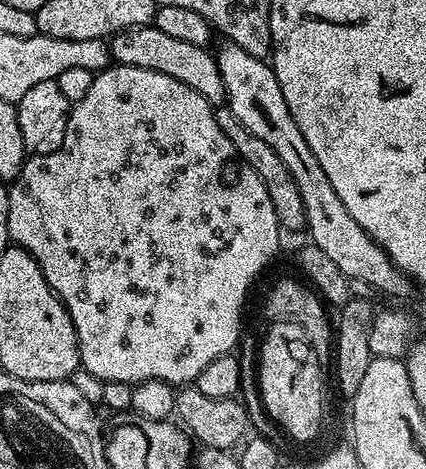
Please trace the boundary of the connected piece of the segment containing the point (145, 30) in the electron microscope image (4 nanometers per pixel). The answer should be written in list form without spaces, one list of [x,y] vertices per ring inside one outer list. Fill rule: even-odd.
[[[153,26],[129,28],[117,32],[109,37],[108,47],[114,64],[140,66],[144,70],[156,70],[160,74],[168,74],[168,78],[176,78],[176,82],[192,86],[192,90],[196,90],[196,94],[203,96],[209,104],[215,106],[226,104],[222,75],[218,69],[215,53],[209,47],[192,46],[192,42],[171,38],[169,34],[164,34]]]

